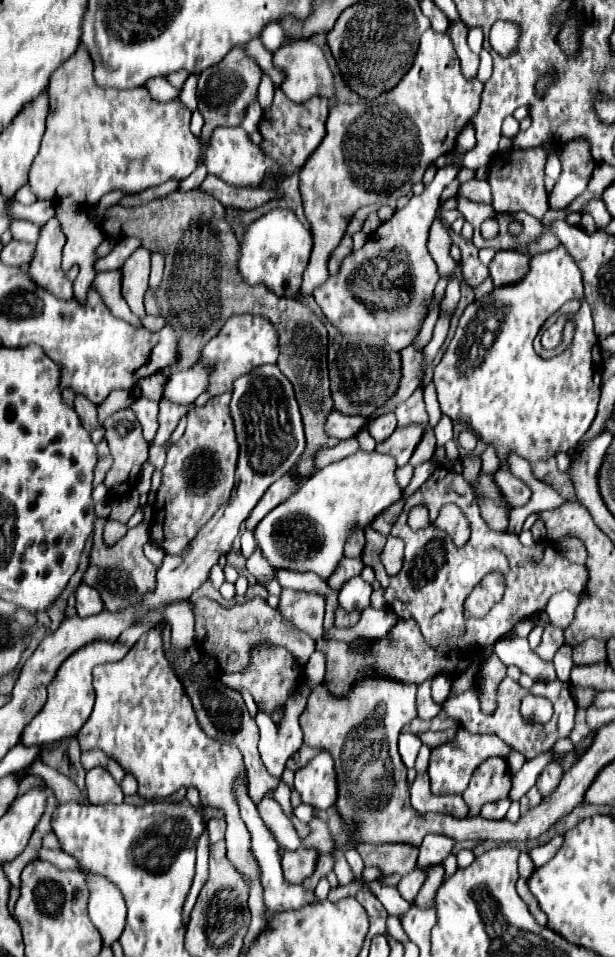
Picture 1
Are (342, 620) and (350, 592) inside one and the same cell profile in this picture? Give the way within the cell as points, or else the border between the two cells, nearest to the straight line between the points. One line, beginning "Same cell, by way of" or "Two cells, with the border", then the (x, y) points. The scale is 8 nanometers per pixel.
Two cells, with the border (340, 607), (343, 608), (343, 610), (346, 610), (347, 612), (359, 611), (361, 613)

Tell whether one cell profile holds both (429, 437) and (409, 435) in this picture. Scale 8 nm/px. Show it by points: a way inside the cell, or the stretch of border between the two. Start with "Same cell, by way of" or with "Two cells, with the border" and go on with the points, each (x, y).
Two cells, with the border (409, 463), (409, 460), (411, 459), (411, 456), (413, 455), (415, 448), (423, 439), (423, 434), (426, 432), (426, 429)

